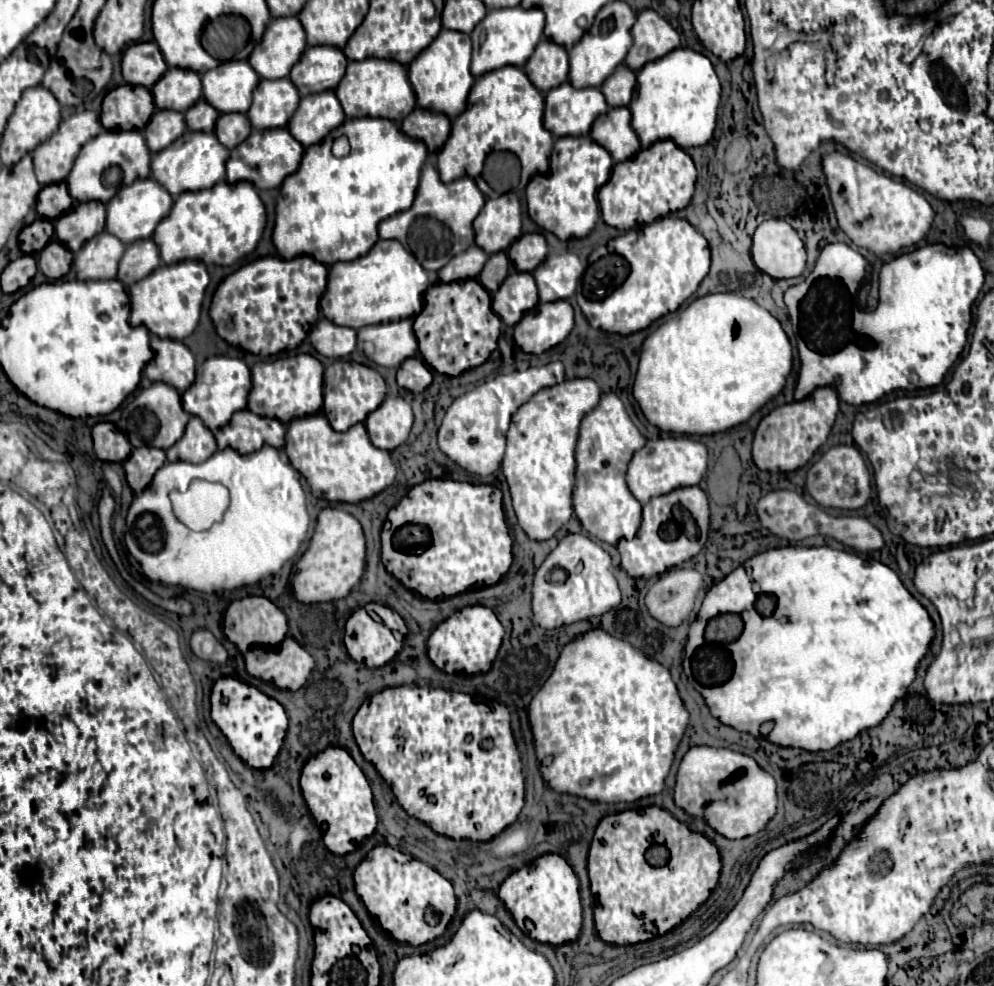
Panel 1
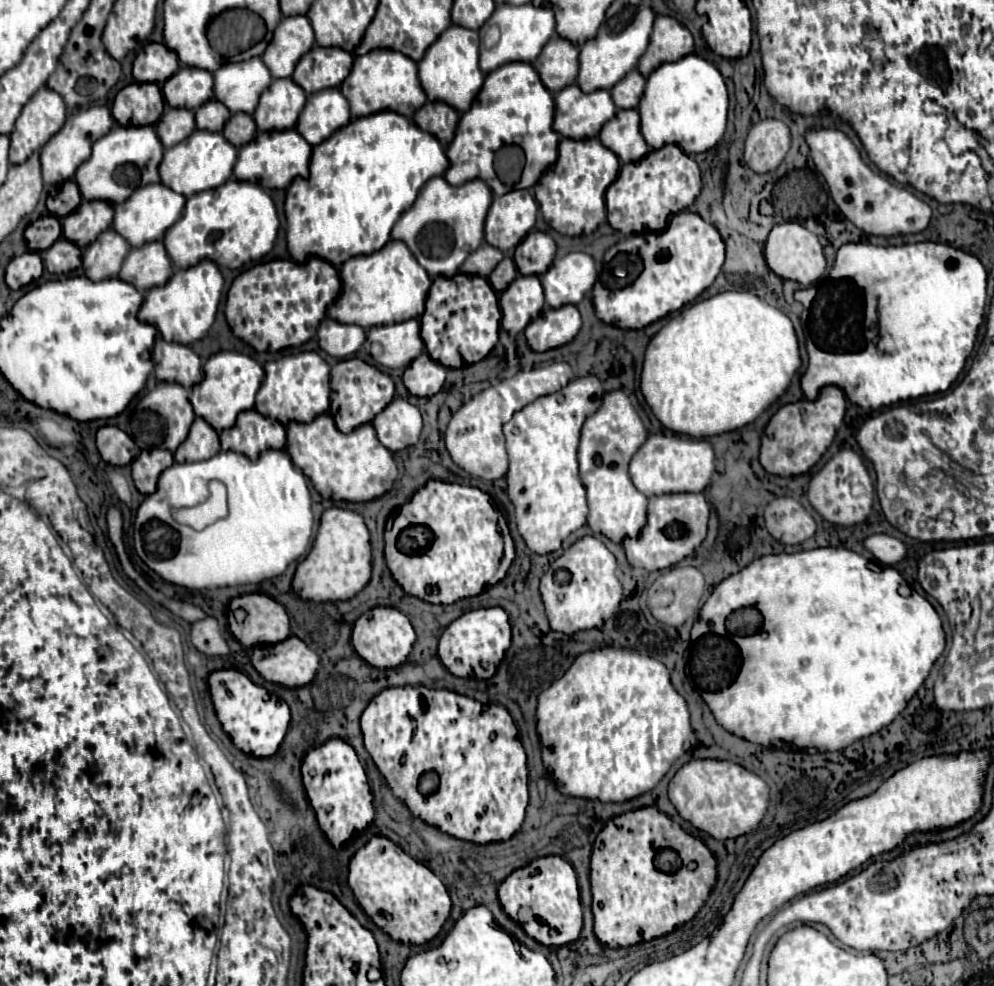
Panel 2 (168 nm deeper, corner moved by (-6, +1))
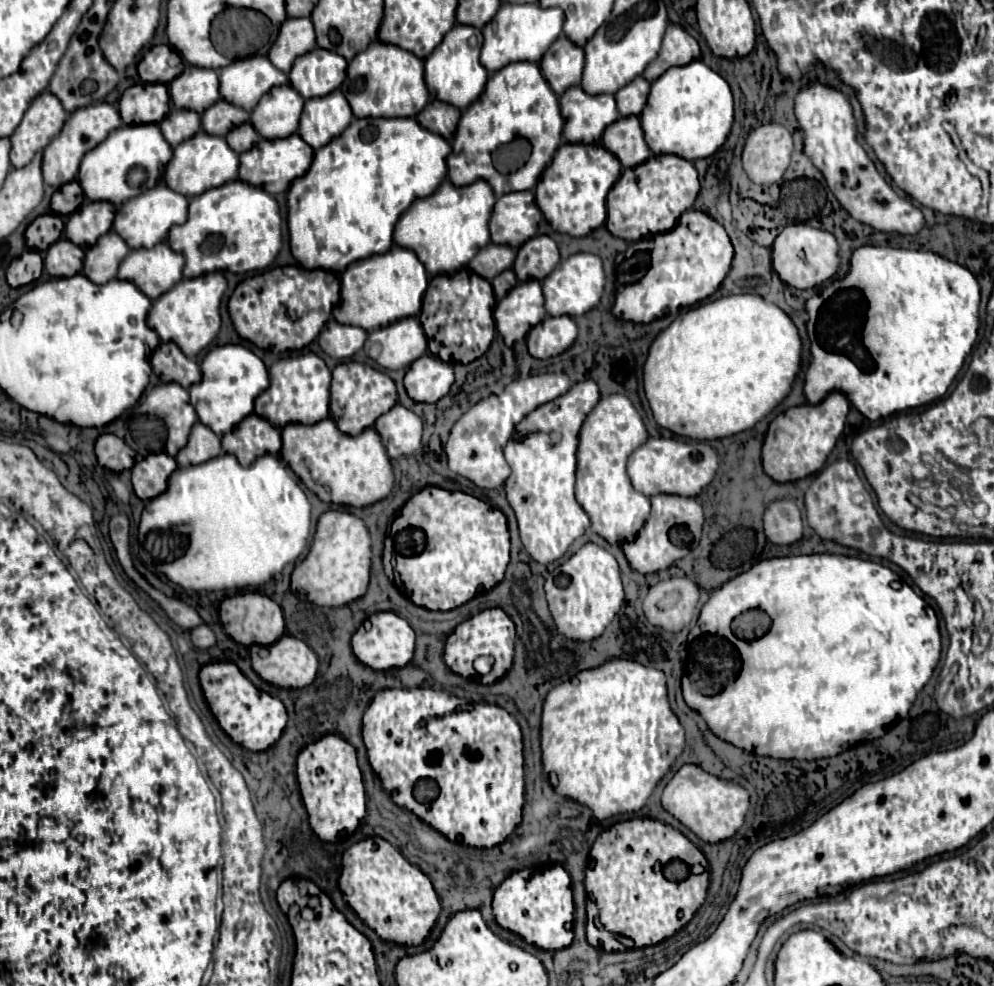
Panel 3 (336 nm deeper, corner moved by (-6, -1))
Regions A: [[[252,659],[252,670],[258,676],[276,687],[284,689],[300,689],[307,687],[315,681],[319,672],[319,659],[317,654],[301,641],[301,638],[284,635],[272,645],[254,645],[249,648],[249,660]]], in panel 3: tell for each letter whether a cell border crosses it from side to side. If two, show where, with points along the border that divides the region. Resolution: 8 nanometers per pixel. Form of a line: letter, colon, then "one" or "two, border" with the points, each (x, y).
A: one

